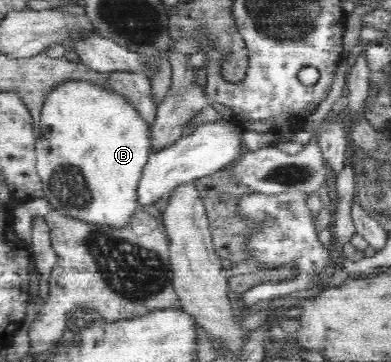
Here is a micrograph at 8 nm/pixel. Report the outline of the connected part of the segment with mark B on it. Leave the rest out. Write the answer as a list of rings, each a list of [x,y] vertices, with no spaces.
[[[66,80],[47,95],[41,109],[43,135],[36,139],[36,169],[44,184],[44,197],[54,211],[85,224],[124,229],[140,210],[138,184],[149,157],[149,127],[124,96],[109,87],[102,88],[84,80]]]

